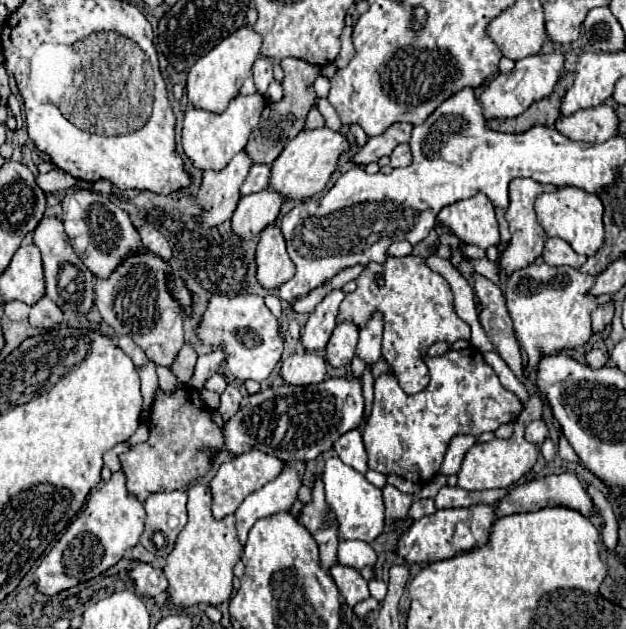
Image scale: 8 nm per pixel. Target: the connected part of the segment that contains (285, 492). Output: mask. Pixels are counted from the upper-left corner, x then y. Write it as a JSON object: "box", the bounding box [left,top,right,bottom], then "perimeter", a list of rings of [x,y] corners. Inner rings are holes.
{"box":[236,465,302,543],"perimeter":[[[290,465],[286,467],[274,481],[266,483],[256,493],[248,495],[244,503],[236,509],[236,525],[238,525],[238,537],[242,543],[246,543],[250,527],[260,519],[274,515],[278,511],[288,511],[292,503],[298,499],[298,489],[302,487],[302,479],[298,471]]]}

